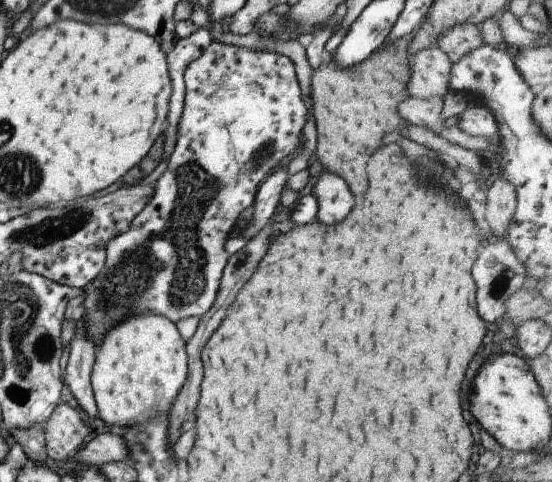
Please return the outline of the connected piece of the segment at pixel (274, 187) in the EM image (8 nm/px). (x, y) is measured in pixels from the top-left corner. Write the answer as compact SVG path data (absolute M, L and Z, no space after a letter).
M277 167L274 173L269 175L267 179L260 184L254 201L253 216L248 226L243 230L237 231L246 239L251 239L256 233L265 228L271 220L271 216L275 213L277 205L279 205L283 188L286 187L287 172L286 167Z

